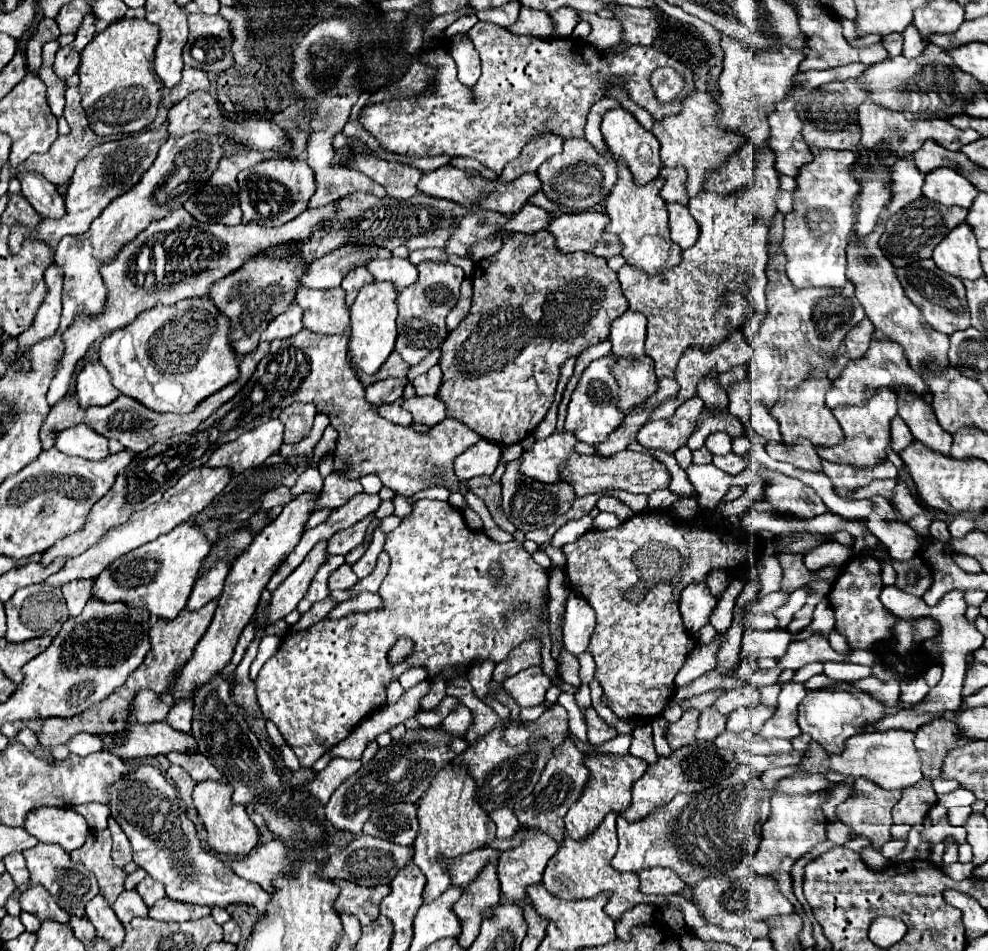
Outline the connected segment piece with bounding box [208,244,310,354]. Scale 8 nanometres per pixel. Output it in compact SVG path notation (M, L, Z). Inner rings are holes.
M296 244L296 246L288 246L288 254L284 254L282 258L254 256L248 262L244 262L240 270L218 280L212 286L208 296L234 322L232 346L238 354L248 354L256 350L260 334L266 330L272 318L280 316L284 310L288 310L296 302L296 290L304 286L300 282L300 276L304 276L308 268L310 264L302 258L302 250Z

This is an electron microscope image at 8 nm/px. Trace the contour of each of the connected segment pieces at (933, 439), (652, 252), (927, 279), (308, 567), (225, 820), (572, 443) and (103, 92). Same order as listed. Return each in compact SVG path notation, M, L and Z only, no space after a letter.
M898 390L898 402L900 416L908 424L914 440L922 442L934 452L950 456L952 436L942 430L932 406L926 404L922 398L916 398L916 394L912 394L910 390Z
M620 164L618 166L618 182L612 188L612 194L606 200L606 214L610 218L610 224L606 226L606 232L616 234L622 242L622 256L630 266L640 268L648 276L662 276L666 270L678 266L682 262L682 250L670 240L668 230L668 212L666 202L660 198L660 178L648 182L646 186L638 188L632 182L630 170Z
M914 260L902 268L896 268L896 276L898 276L906 296L910 298L910 302L920 308L926 322L930 326L934 326L938 332L944 332L950 336L956 330L964 330L970 326L966 292L964 292L964 284L960 278L940 270L932 260Z
M322 540L312 548L312 552L304 558L304 562L282 582L282 586L276 592L272 592L272 602L258 616L258 622L266 620L266 624L272 624L290 614L292 610L296 610L298 602L306 596L318 568L326 560L328 560L328 540Z
M204 780L204 782L196 784L192 796L194 796L194 808L198 810L198 814L204 822L204 828L208 832L206 842L212 850L216 850L220 854L228 854L228 856L246 856L256 846L258 830L252 824L252 820L248 818L246 808L232 804L232 800L230 800L232 786Z
M556 432L546 440L538 440L530 452L524 452L522 474L546 484L562 482L562 466L576 452L576 444L578 438L568 432Z
M122 18L112 22L102 34L82 50L80 56L80 94L90 128L98 136L138 132L146 128L158 112L164 84L154 72L154 50L160 30L146 18Z

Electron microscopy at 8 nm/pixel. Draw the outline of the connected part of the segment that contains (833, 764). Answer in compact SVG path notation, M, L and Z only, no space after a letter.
M888 730L888 732L864 732L846 740L846 750L842 754L828 754L818 742L810 742L804 758L800 762L800 770L806 774L822 774L826 770L836 770L846 776L864 776L886 790L914 786L922 778L922 762L920 752L914 746L914 732L904 730Z

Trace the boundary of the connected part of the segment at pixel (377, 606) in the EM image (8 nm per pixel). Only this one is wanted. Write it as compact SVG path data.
M362 592L358 598L340 602L338 606L334 606L334 610L326 616L328 620L340 620L346 618L348 614L358 614L358 612L370 612L370 610L382 610L384 602L378 594L370 594L370 592Z

